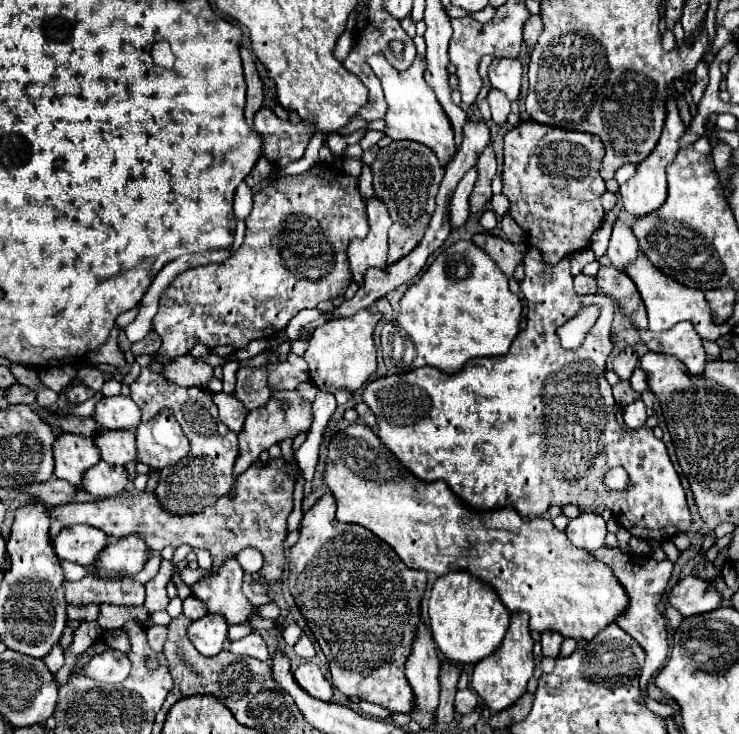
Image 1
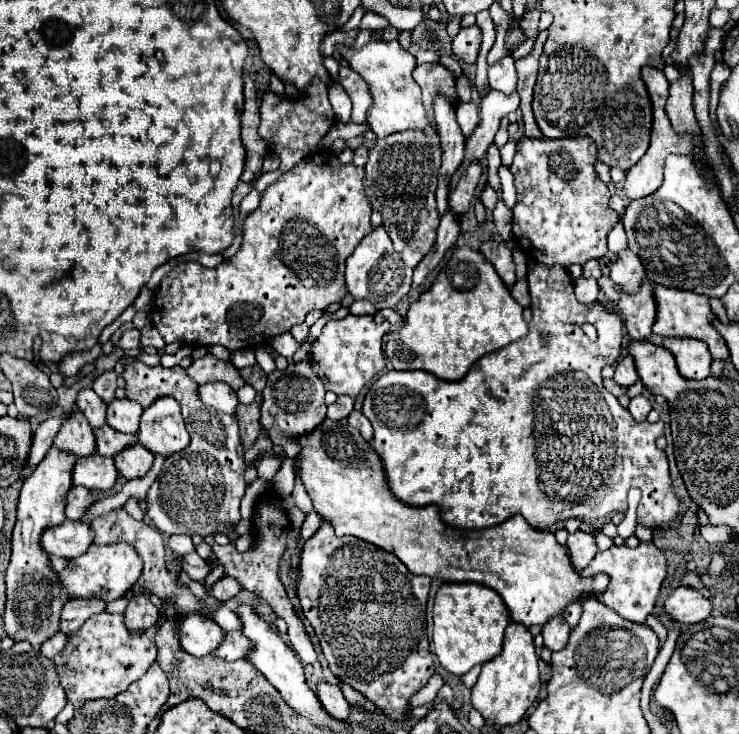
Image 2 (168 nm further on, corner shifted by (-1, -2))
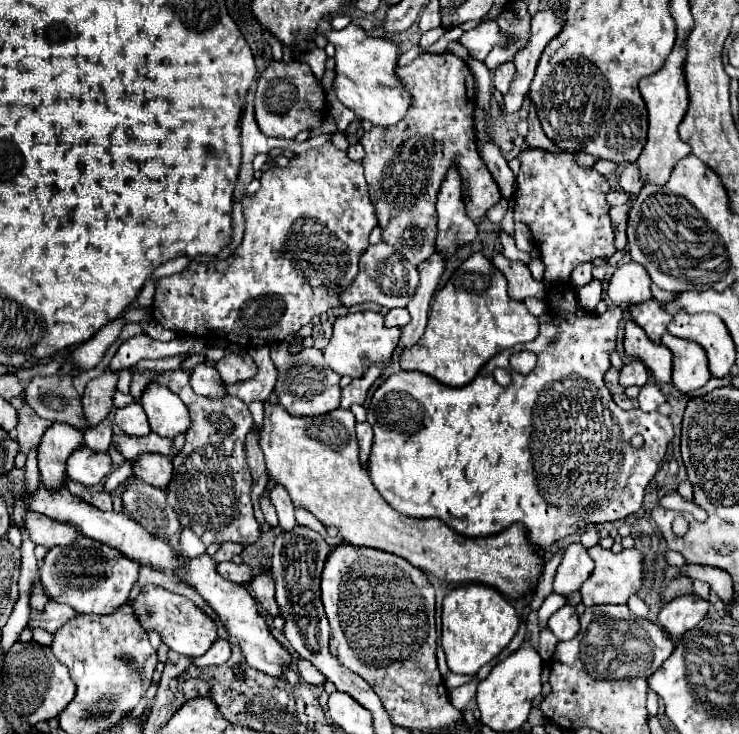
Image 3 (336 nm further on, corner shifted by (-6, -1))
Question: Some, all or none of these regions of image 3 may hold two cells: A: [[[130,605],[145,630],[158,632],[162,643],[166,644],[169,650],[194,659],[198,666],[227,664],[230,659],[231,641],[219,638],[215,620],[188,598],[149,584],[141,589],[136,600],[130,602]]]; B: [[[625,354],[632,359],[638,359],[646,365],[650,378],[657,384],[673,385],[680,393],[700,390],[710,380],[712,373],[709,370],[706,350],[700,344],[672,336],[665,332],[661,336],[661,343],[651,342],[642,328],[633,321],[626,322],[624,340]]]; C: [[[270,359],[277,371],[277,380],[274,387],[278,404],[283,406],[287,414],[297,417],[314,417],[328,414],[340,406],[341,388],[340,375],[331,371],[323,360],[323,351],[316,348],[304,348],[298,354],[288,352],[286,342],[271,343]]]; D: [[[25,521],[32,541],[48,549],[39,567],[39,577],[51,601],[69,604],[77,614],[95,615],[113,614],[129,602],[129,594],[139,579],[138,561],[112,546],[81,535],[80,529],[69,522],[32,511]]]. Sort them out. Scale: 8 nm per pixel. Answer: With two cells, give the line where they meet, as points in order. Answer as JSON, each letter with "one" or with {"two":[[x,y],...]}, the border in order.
{"A":{"two":[[218,638],[208,649],[194,659]]},"B":{"two":[[660,343],[671,351],[671,382],[673,384]]},"C":"one","D":{"two":[[80,534],[66,546],[54,546],[48,549]]}}

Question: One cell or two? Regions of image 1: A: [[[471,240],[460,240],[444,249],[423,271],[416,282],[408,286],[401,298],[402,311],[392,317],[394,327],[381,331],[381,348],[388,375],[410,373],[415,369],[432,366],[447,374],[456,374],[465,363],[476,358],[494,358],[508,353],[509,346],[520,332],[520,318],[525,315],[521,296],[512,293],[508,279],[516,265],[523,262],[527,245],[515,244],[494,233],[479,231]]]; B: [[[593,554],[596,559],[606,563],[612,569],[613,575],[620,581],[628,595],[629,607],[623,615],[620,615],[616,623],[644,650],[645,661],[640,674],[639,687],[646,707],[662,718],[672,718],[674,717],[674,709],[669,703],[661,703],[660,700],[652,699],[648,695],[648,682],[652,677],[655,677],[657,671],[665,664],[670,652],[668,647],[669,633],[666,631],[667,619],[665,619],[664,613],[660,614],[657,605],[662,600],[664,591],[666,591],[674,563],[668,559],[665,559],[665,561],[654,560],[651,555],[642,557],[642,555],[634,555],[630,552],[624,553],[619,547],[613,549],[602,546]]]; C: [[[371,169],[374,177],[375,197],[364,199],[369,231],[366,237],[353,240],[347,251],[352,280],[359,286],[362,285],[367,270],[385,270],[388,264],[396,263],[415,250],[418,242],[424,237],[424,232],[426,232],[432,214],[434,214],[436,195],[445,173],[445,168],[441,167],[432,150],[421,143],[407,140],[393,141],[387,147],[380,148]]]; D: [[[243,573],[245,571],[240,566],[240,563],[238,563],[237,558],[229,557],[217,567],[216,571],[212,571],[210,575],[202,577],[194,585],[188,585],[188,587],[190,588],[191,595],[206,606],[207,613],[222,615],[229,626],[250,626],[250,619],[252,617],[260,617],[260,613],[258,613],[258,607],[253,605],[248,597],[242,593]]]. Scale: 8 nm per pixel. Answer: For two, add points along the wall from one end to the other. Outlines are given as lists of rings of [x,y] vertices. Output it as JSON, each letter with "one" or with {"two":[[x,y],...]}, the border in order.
{"A":{"two":[[471,239],[490,258],[509,277]]},"B":"one","C":{"two":[[375,196],[387,208],[392,221],[386,236],[386,261],[388,263]]},"D":"one"}

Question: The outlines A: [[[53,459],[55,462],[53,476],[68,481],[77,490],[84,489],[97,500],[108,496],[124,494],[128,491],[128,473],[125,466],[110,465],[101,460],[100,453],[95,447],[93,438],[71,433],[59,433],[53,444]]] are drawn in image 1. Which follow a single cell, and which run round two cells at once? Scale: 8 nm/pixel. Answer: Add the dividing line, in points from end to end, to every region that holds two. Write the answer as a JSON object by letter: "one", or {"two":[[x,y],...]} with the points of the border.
{"A":{"two":[[101,460],[98,460],[83,474],[83,488]]}}

